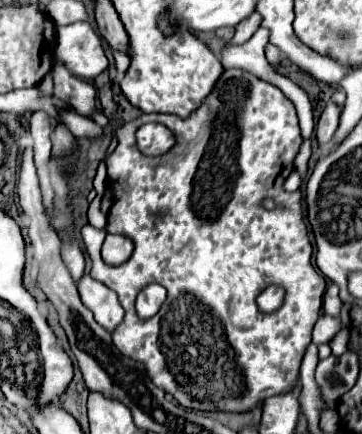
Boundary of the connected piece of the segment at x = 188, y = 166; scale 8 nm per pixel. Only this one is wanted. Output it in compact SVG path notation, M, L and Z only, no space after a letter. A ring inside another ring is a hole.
M225 69L221 79L217 81L213 93L205 99L205 103L189 119L181 119L181 117L175 117L175 115L163 115L163 113L141 115L141 117L121 125L117 129L117 139L119 139L119 145L111 153L111 157L107 159L107 177L109 177L107 183L111 185L111 191L113 191L113 205L111 205L111 209L107 213L107 223L105 223L105 227L101 231L81 231L81 239L83 239L85 251L87 251L87 255L93 261L91 277L101 281L109 289L113 289L119 295L121 307L125 309L125 319L123 319L121 327L117 327L117 331L113 333L115 347L121 351L121 355L143 363L147 375L151 377L151 381L157 387L161 387L165 393L173 395L173 399L181 407L193 409L193 411L199 411L199 413L211 413L211 411L247 413L247 411L253 411L257 407L257 403L265 401L267 397L291 393L295 389L297 381L299 381L299 367L301 367L303 355L307 351L307 345L311 343L311 331L313 331L315 321L319 319L321 305L323 305L323 293L325 293L325 287L327 287L327 283L321 277L321 273L317 273L317 269L311 265L313 247L308 237L308 229L303 223L303 215L301 215L303 195L300 190L289 193L283 189L285 179L293 171L293 159L295 159L295 155L299 151L299 145L303 141L301 133L299 133L299 121L297 121L297 113L295 113L293 103L283 95L283 91L279 87L255 77L253 73L243 71L243 69ZM151 121L163 123L177 137L175 147L167 155L147 157L135 145L135 131L141 125L151 123ZM265 197L271 197L277 203L277 207L273 211L267 211L267 209L263 209L259 205ZM107 233L127 235L135 243L133 255L125 263L121 263L117 267L111 267L107 263L103 263L103 259L101 259L101 245L103 245L103 239L105 239ZM151 283L163 285L167 289L167 299L165 299L165 303L161 305L161 309L159 309L159 313L155 317L151 317L147 321L141 321L137 317L137 313L135 313L135 299L137 299L137 293L145 285L151 285ZM269 285L279 285L279 287L285 289L283 305L279 307L279 311L273 311L271 315L259 311L257 301L255 301L257 295Z

